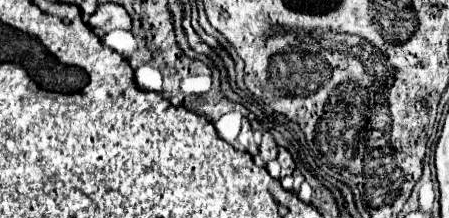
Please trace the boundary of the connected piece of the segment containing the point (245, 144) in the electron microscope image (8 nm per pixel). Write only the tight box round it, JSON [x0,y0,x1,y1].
[237,118,257,157]

